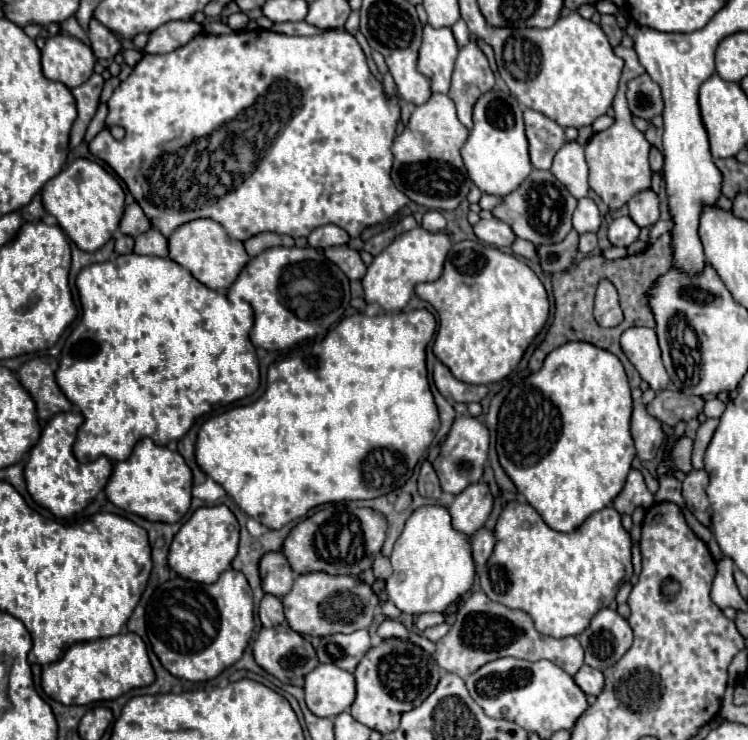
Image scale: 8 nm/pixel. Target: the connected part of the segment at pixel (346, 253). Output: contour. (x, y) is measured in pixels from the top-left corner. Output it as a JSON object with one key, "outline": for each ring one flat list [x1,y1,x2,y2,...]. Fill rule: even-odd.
{"outline":[[332,246,324,250,324,256,332,260,350,280,360,280,366,274,366,264,360,254,348,246]]}

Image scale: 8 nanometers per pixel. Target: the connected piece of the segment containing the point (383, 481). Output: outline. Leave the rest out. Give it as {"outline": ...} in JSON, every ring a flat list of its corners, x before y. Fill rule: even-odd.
{"outline":[[412,310,412,312,398,312,398,314,380,314,380,316,366,316,366,314,354,314,344,318,322,342,314,348,302,348,302,352,294,354,292,358,286,358,274,366,268,368,268,390,262,398,248,406,236,406,230,408,218,416,208,418,198,432,196,440,196,462,204,470,206,476,210,476,214,482,218,482,228,496,234,498,234,502,254,520,262,522,264,526,278,530,286,526,288,522,306,516,308,510,320,504,328,502,344,502,344,500,368,500,384,496,396,488,400,488,414,472,414,466,422,458,424,450,434,440,434,432,440,428,438,410,430,392,428,384,428,372,426,372,426,344,432,340,436,330,436,320,428,310],[314,360,320,360,322,366,314,366]]}

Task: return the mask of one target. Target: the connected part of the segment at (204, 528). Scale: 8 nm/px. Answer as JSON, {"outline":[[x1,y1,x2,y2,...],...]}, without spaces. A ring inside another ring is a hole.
{"outline":[[224,504,214,506,202,506,198,508,190,520,178,530,170,544,168,552,168,564,170,568,192,582,200,584,212,584,216,578,230,568,230,562,234,560,238,552,238,522,234,514]]}

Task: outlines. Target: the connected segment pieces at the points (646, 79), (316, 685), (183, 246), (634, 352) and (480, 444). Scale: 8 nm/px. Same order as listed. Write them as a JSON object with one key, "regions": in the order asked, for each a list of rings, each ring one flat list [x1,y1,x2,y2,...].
{"regions":[[[640,74,628,82,626,98,632,116,652,120,654,116,662,116,664,112,662,88,648,74]],[[320,664,306,676,306,706,314,716,334,718,356,698,354,676,332,664]],[[192,220,178,226,168,238,168,250,170,258,174,262,180,262,180,266,184,266,186,270,190,270,190,274,196,280,220,292,224,292,236,280,236,274,240,274,240,270,250,260,244,250,244,244,240,240,230,238,226,230,214,220]],[[628,328,620,338,624,354,636,366,640,376,650,384,652,390,662,390,668,384,668,374,664,370,656,332,652,328]],[[456,416,454,424,440,446,440,454,434,460,434,470,440,478,442,492,446,494,460,494,466,486,478,482,484,474,488,458,488,428,472,416]]]}

